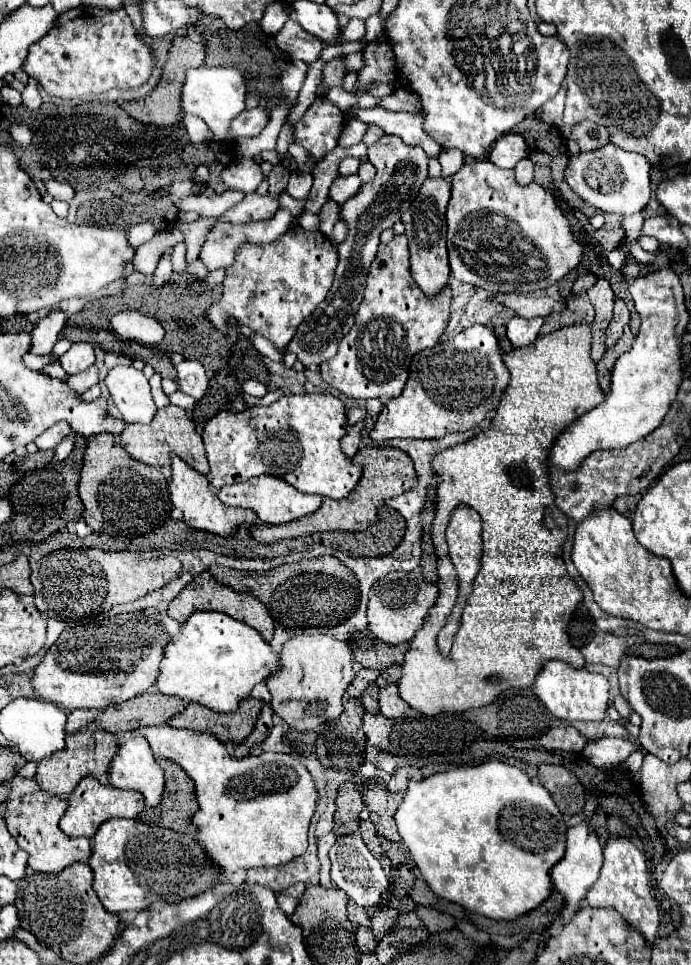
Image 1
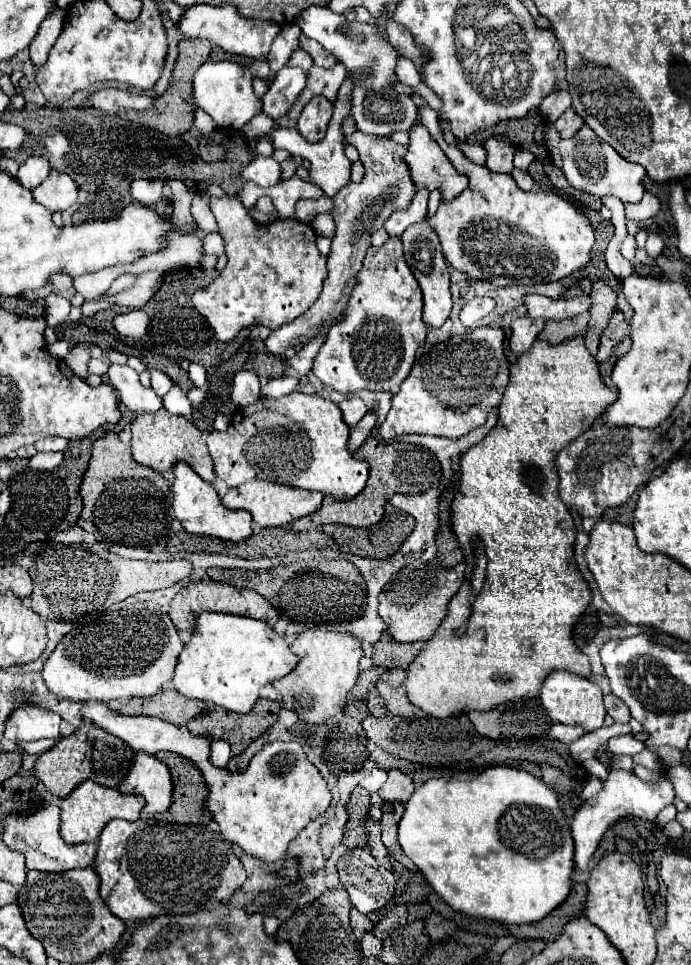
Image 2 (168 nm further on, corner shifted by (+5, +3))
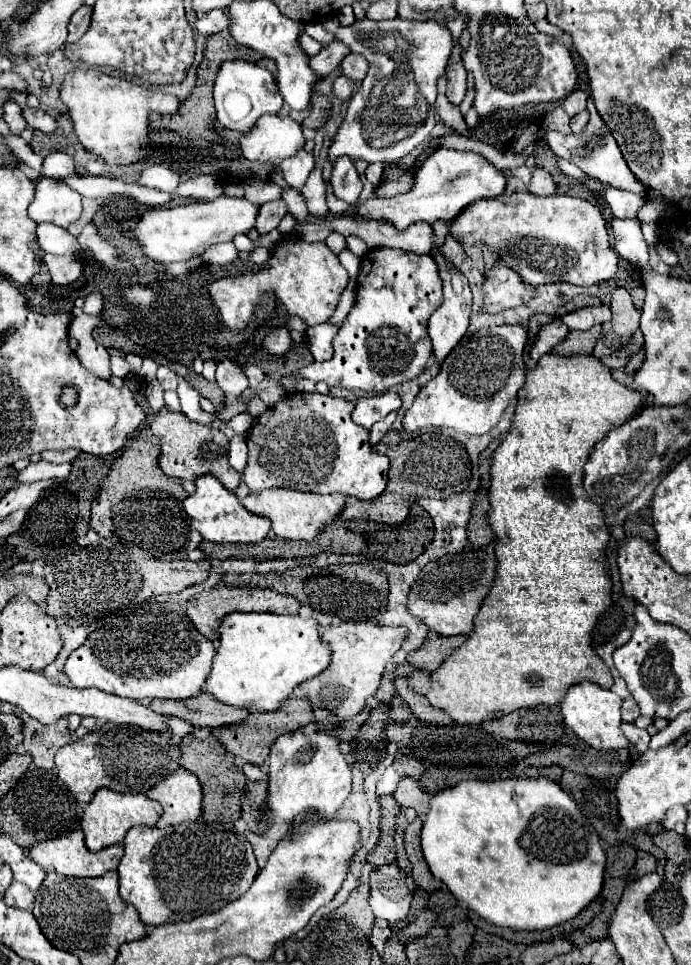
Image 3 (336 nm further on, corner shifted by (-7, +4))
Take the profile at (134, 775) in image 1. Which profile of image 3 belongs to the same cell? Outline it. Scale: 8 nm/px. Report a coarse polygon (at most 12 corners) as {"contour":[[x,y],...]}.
{"contour":[[183,768],[147,796],[165,810],[159,828],[203,814],[201,784]]}

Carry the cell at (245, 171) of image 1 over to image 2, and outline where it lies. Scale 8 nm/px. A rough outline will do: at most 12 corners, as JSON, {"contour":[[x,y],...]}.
{"contour":[[257,155],[243,171],[243,181],[261,187],[279,183],[279,163]]}

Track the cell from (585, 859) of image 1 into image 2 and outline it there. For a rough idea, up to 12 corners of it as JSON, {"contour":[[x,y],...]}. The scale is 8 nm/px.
{"contour":[[611,769],[573,817],[575,873],[619,819],[655,821],[675,791]]}

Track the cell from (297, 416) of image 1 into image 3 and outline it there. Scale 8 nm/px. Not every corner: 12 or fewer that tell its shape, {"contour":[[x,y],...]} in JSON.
{"contour":[[293,392],[247,434],[251,492],[377,498],[355,404]]}

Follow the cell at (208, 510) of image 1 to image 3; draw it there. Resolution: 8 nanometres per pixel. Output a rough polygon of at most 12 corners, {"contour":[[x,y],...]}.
{"contour":[[213,476],[183,504],[209,542],[257,544],[269,520]]}

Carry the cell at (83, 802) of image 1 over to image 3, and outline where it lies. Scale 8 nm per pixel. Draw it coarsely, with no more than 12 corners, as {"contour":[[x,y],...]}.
{"contour":[[101,788],[83,814],[91,852],[155,828],[161,804]]}

